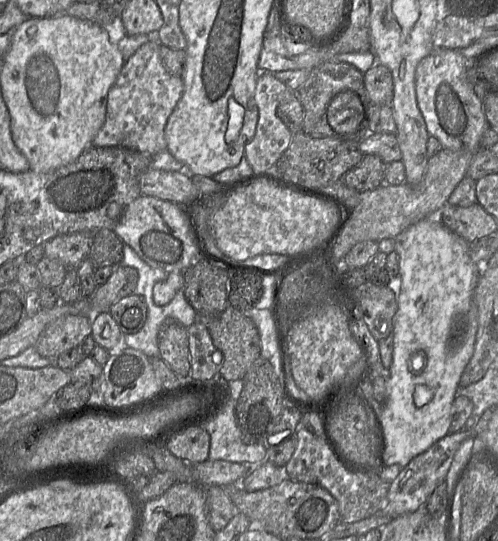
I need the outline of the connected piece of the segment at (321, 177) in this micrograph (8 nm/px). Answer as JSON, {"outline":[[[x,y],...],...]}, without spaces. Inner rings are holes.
{"outline":[[[302,131],[294,132],[290,145],[271,172],[282,179],[319,188],[342,181],[343,176],[357,166],[363,156],[358,144],[331,137],[313,138]]]}

